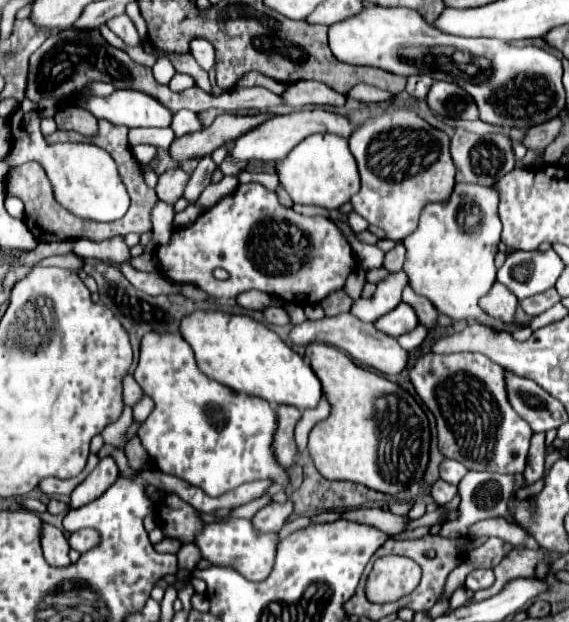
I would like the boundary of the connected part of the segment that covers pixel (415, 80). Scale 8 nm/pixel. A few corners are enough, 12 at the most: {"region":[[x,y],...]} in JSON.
{"region":[[426,74],[410,76],[406,92],[424,100],[432,80]]}

